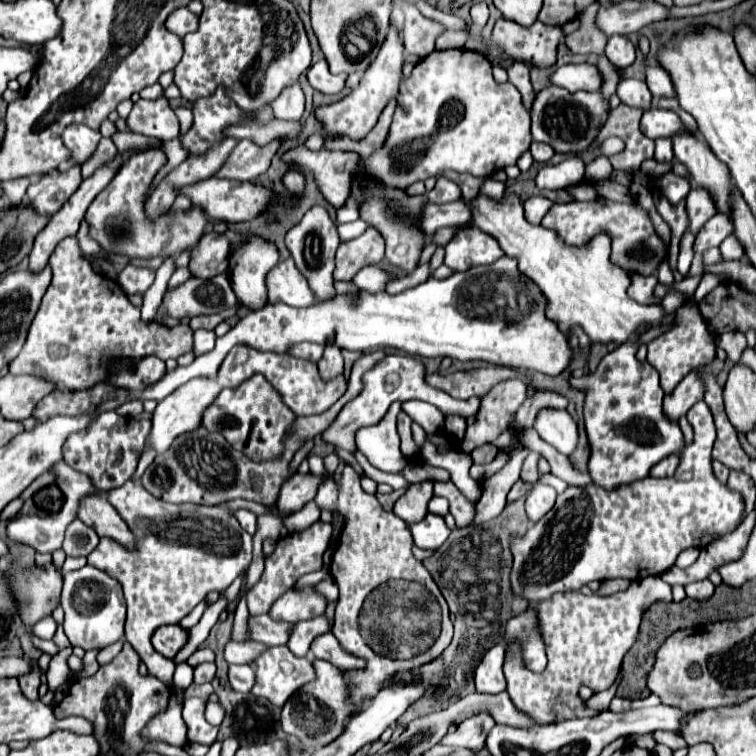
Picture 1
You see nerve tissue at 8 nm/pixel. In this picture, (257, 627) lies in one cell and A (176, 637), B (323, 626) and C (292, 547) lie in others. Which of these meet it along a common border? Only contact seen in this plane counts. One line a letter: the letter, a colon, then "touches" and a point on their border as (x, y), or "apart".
A: apart
B: touches (289, 635)
C: touches (259, 615)

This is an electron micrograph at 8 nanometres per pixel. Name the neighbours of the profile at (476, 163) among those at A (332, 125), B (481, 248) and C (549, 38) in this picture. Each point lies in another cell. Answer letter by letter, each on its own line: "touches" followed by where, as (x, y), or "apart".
A: touches (399, 88)
B: apart
C: touches (475, 51)

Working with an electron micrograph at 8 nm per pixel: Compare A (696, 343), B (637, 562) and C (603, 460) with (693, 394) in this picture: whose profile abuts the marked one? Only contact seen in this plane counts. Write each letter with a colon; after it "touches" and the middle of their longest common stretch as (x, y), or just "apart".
A: touches (680, 381)
B: touches (693, 405)
C: touches (664, 410)

